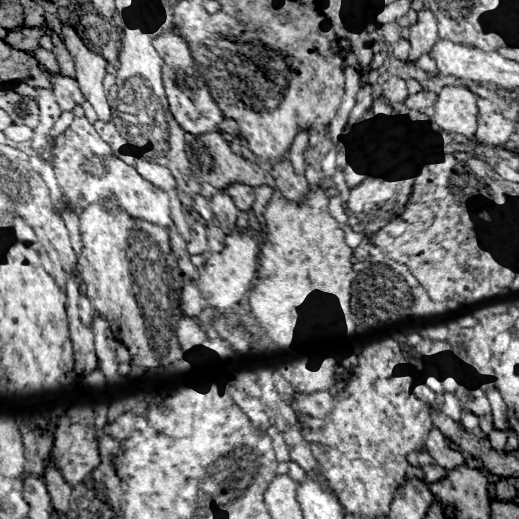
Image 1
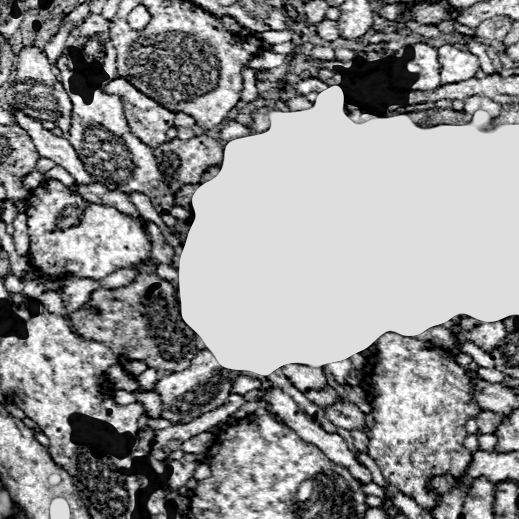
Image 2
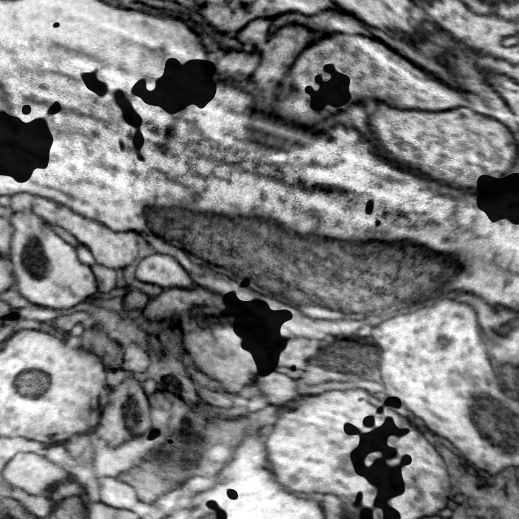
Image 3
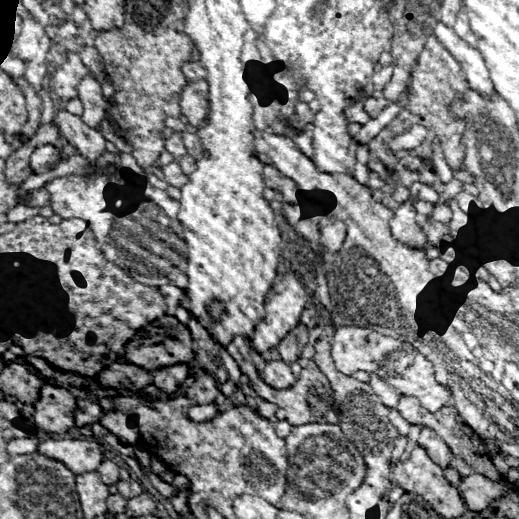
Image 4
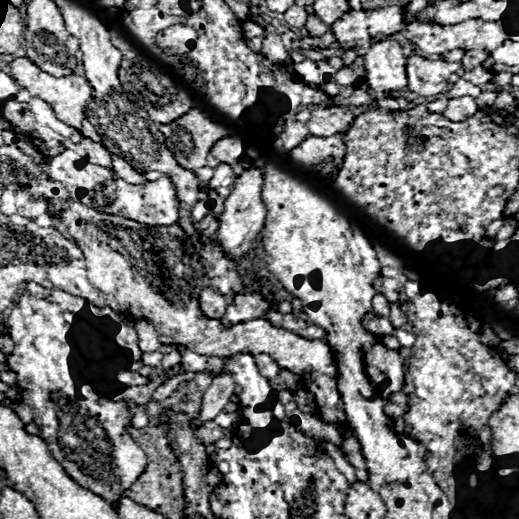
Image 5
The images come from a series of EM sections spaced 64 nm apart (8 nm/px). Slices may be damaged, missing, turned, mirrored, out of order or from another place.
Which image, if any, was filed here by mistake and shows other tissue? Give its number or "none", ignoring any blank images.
3

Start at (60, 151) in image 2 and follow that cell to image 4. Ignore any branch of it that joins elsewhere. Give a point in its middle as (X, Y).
(417, 473)

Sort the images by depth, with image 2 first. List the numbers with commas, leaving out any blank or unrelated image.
2, 1, 5, 4

